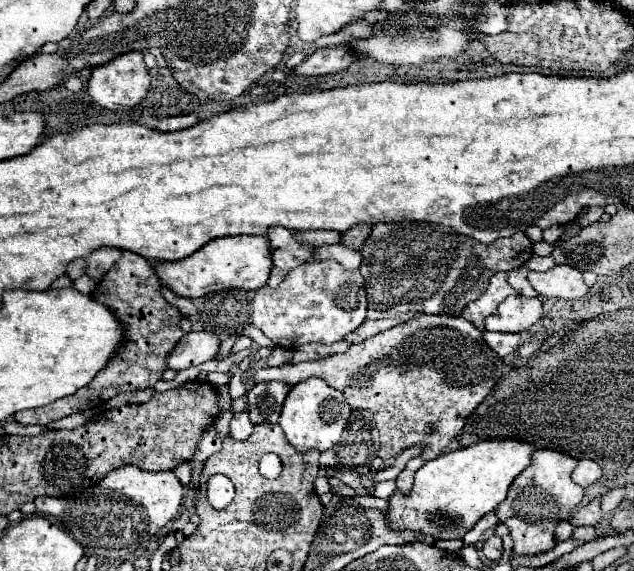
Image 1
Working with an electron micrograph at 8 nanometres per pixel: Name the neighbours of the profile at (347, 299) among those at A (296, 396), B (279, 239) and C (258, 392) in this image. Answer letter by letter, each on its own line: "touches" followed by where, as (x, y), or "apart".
A: apart
B: touches (285, 276)
C: apart

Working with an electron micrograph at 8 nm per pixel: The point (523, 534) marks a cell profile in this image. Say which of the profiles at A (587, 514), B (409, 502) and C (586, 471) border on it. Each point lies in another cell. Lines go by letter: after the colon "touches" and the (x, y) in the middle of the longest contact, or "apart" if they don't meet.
A: touches (574, 511)
B: touches (516, 477)
C: touches (573, 480)

